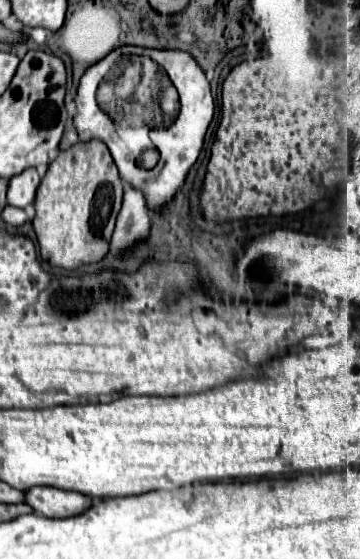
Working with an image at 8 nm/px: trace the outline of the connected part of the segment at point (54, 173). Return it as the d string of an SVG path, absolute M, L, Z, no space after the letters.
M79 141L59 151L37 189L33 229L37 233L41 257L63 269L77 269L79 265L103 259L109 251L121 197L123 181L103 141Z

